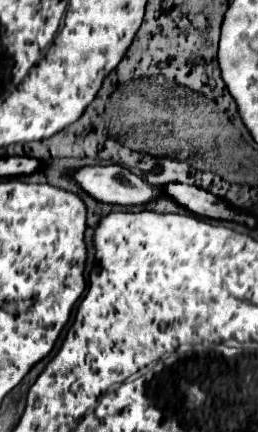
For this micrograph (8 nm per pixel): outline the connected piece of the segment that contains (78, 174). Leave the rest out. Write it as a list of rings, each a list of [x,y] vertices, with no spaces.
[[[86,166],[70,172],[70,178],[92,198],[106,204],[136,206],[162,196],[158,186],[150,186],[124,166]]]

